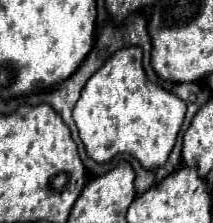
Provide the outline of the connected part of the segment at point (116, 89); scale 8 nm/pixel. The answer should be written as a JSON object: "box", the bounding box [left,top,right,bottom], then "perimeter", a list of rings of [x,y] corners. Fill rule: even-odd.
{"box":[74,46,186,170],"perimeter":[[[130,46],[124,50],[118,50],[88,82],[82,90],[82,96],[78,98],[78,104],[74,106],[74,122],[78,126],[80,138],[86,146],[86,154],[96,162],[108,162],[116,154],[132,154],[142,168],[156,170],[166,164],[168,154],[172,152],[172,146],[176,142],[178,130],[182,126],[186,114],[186,104],[172,92],[166,92],[164,88],[152,84],[142,68],[142,50],[138,46]]]}

